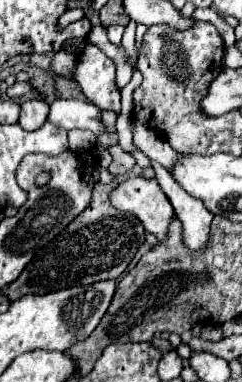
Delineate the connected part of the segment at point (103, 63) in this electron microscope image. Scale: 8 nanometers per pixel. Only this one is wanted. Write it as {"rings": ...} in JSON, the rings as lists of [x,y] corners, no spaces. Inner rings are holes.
{"rings":[[[85,41],[83,59],[79,59],[75,81],[79,83],[83,95],[99,109],[121,109],[121,97],[115,83],[115,63],[91,41]]]}

